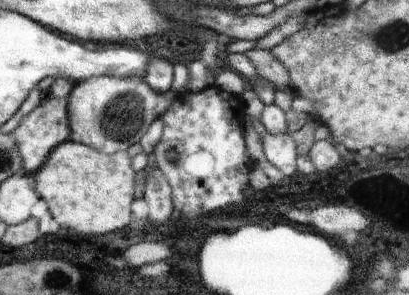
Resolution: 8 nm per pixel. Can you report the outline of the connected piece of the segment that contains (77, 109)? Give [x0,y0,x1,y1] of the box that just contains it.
[67,75,177,154]

